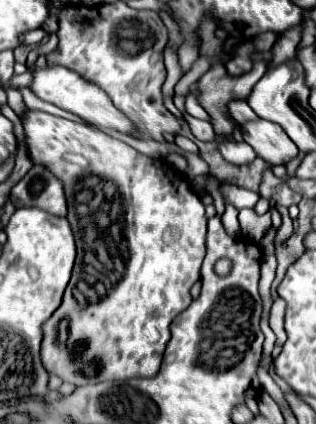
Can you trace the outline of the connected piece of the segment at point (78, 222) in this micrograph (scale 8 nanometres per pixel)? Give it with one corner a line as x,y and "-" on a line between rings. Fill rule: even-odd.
25,111
23,113
23,129
25,129
25,141
27,141
31,161
45,165
51,173
61,177
61,181
65,185
65,195
67,195
67,205
69,205
67,219
71,223
75,243
77,243
77,259
75,259
71,281
69,281
65,295
63,295
63,303
51,315
51,319
43,325
45,337
43,337
43,343
41,343
41,359
43,359
45,369
51,375
59,375
63,381
69,381
69,383
75,383
75,385
87,385
87,383
97,383
97,381
107,381
107,379
129,379
129,377
137,377
137,375
139,377
155,375
161,367
165,347
171,339
169,327
171,327
173,319
191,305
191,301
193,301
191,299
191,287
193,287
195,281
201,279
201,263
205,259
207,219
205,219
205,207
203,207
199,195
191,191
187,181
185,181
185,191
179,191
179,185
183,181
177,175
177,171
173,167
169,167
165,161
141,155
131,145
127,145
127,143
123,143
115,137
109,137
103,131
87,127
83,123
73,123
73,121
43,113
43,111
-
87,177
101,179
101,185
81,185

